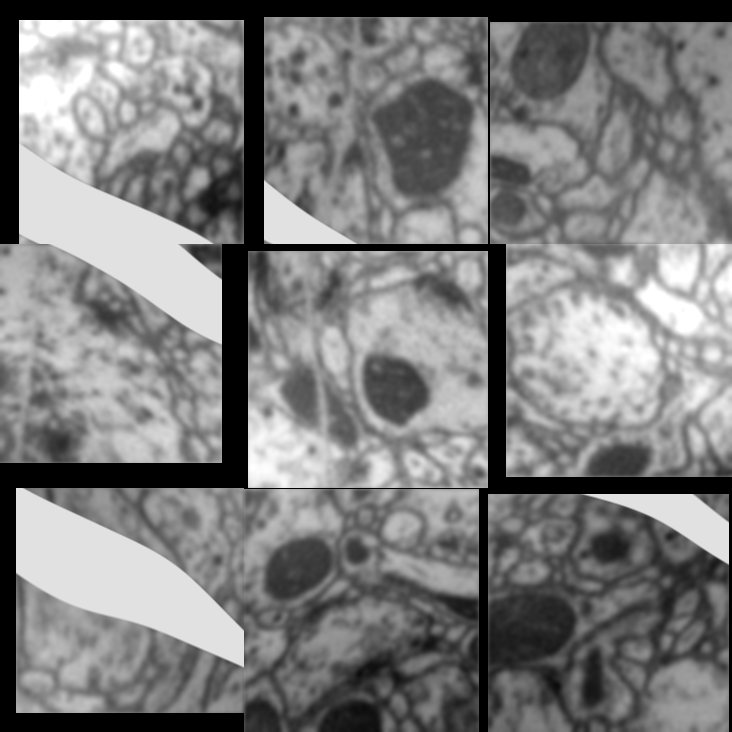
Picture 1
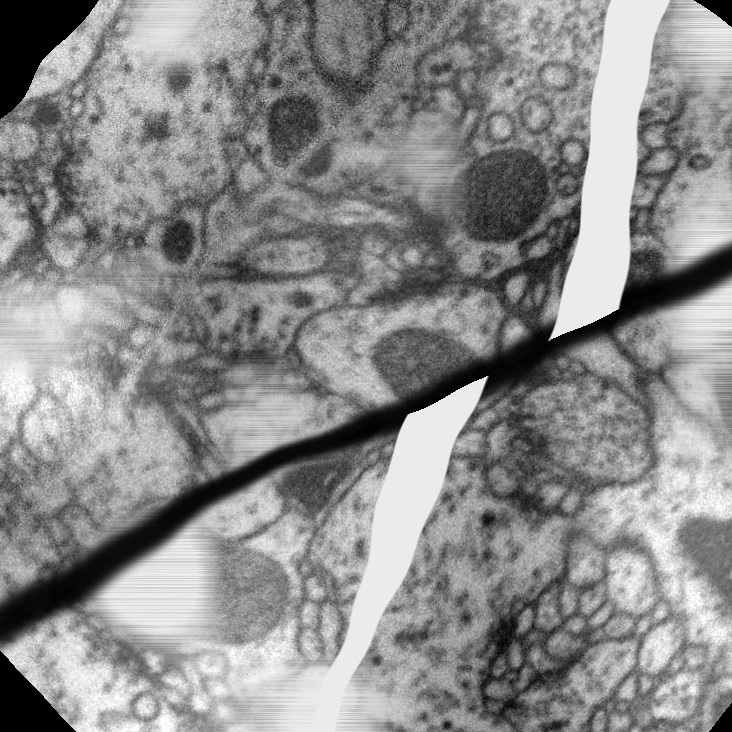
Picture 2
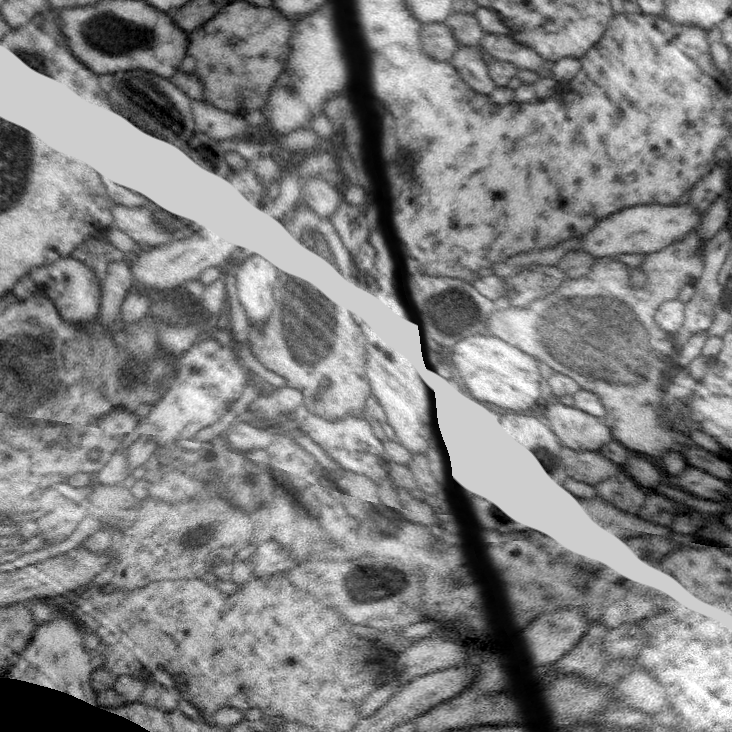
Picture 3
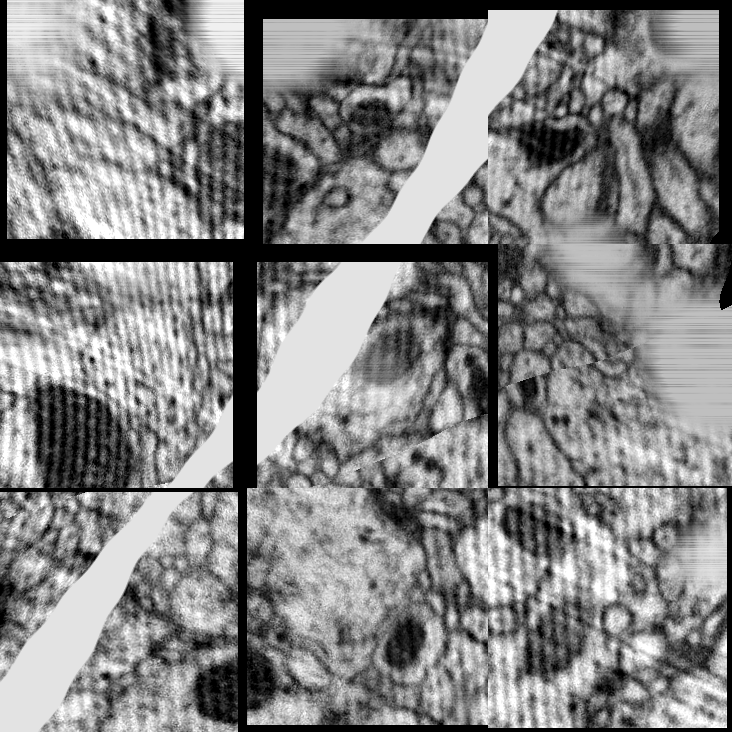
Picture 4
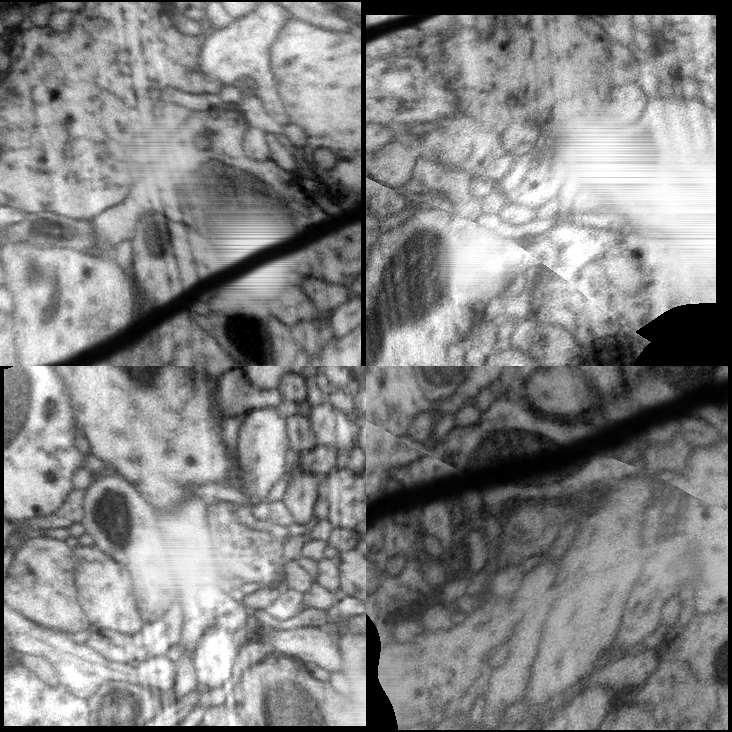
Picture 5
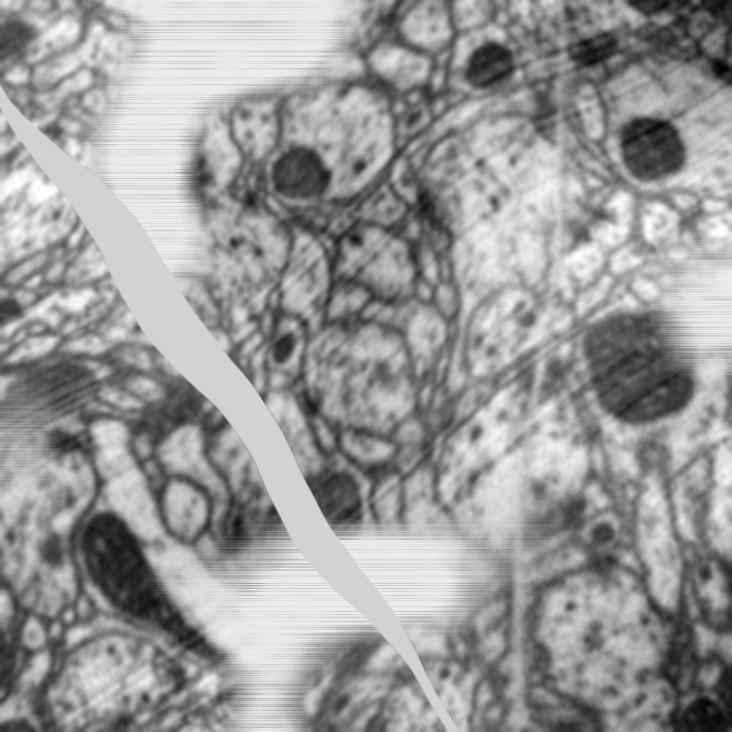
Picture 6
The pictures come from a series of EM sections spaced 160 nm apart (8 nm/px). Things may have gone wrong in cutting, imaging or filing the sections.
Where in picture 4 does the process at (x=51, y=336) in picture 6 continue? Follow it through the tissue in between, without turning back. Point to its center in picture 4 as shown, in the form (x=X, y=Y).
(x=674, y=289)

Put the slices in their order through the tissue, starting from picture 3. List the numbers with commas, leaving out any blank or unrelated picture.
3, 2, 5, 4, 6, 1

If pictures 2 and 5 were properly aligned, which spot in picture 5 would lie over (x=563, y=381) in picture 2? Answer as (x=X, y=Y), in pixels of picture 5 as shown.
(x=241, y=588)

